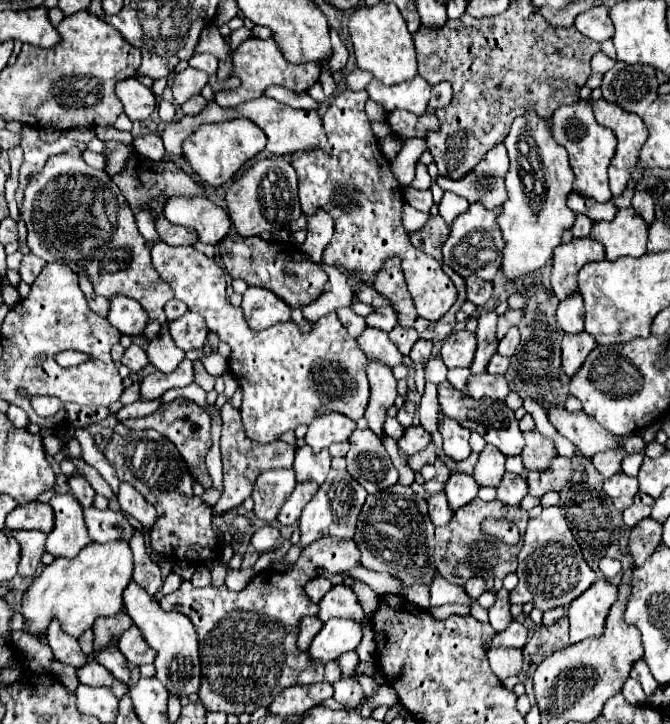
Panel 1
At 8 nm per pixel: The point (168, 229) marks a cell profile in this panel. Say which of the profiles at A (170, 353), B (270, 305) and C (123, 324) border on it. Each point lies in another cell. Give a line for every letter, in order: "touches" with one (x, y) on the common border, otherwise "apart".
A: apart
B: apart
C: apart

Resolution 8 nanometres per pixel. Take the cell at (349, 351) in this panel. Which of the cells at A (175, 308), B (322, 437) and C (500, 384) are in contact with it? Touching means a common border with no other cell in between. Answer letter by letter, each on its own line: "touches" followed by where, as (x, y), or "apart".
A: touches (182, 301)
B: touches (335, 412)
C: apart

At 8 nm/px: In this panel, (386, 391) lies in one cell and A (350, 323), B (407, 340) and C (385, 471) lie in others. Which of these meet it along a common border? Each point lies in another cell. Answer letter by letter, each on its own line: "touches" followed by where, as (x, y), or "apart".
A: apart
B: apart
C: touches (375, 433)

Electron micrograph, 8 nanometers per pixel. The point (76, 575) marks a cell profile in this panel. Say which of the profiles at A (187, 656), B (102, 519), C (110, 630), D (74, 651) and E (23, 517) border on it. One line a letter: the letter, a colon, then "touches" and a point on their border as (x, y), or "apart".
A: touches (123, 591)
B: touches (110, 542)
C: touches (104, 617)
D: touches (60, 629)
E: apart

